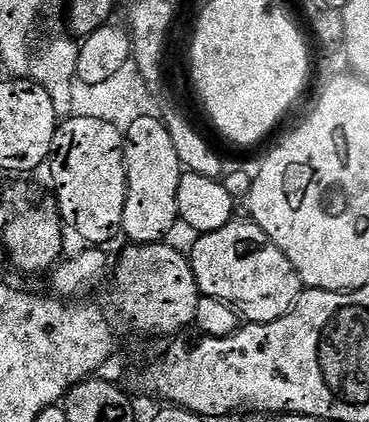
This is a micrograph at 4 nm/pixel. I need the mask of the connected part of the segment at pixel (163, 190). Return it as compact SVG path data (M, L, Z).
M158 116L142 117L137 119L137 123L133 123L127 130L125 130L125 144L123 146L123 154L125 155L125 167L127 168L127 198L125 199L125 215L123 216L123 223L121 226L122 236L127 236L128 242L136 245L154 245L162 242L163 237L170 231L174 225L180 224L179 212L177 211L177 183L181 183L181 175L185 172L183 164L177 159L177 150L173 148L173 139L169 135L166 124Z

